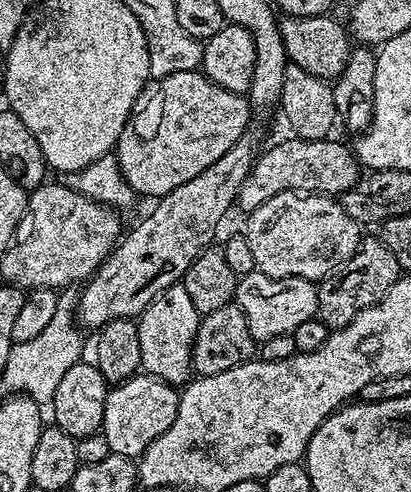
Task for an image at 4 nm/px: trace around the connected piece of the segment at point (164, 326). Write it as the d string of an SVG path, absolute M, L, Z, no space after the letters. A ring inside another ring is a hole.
M182 284L160 291L137 318L142 369L151 377L158 377L175 387L185 386L192 377L192 347L199 320L200 315L196 307L192 307L192 299Z

